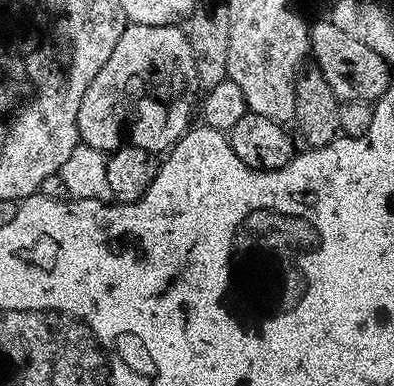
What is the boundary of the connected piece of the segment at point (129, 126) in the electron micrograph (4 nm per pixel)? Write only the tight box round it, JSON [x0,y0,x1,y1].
[79,24,199,155]

